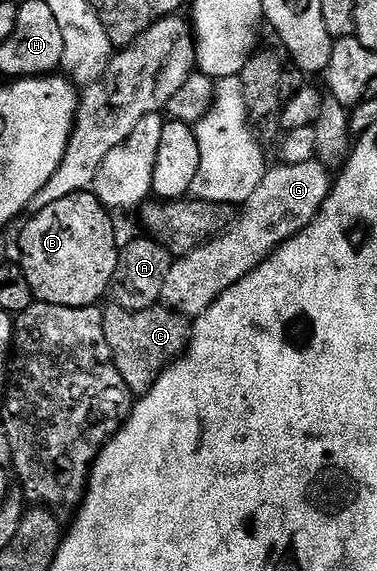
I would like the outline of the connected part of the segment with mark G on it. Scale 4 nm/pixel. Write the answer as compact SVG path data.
M318 160L299 164L270 165L259 188L244 202L237 215L237 221L220 236L207 244L195 248L186 258L178 258L173 263L167 280L163 283L161 302L172 310L177 310L190 320L196 320L227 288L239 284L259 264L266 262L287 240L291 240L323 208L334 179L329 178L330 167Z

